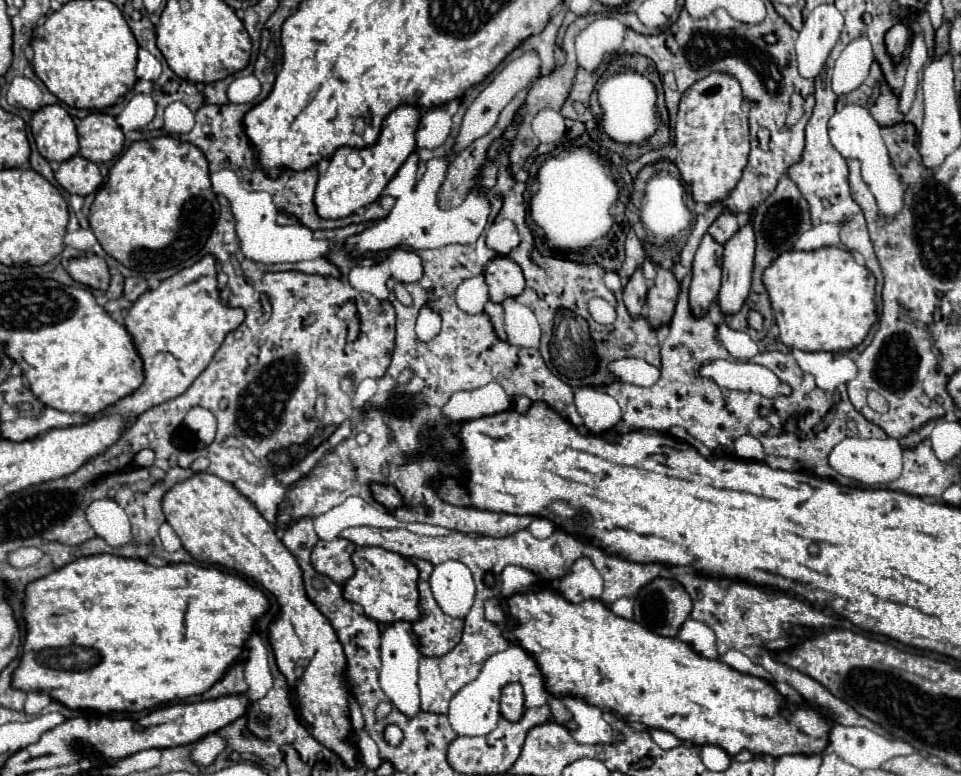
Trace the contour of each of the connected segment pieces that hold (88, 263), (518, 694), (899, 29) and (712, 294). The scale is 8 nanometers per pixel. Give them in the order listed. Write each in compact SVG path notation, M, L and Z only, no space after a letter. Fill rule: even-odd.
M97 255L71 259L67 271L75 281L89 285L93 289L101 289L101 291L105 291L109 287L109 281L111 281L109 267L107 267L105 259L101 259Z
M509 683L501 691L501 715L509 721L521 719L525 711L525 697L519 683Z
M895 25L889 29L889 35L885 37L885 43L887 43L887 51L893 55L893 59L901 59L901 53L907 45L907 39L909 39L909 29L905 25Z
M709 233L703 237L695 261L693 261L693 281L691 281L691 291L689 291L689 301L693 303L693 311L705 313L705 307L709 307L709 299L715 299L721 287L721 263L723 263L723 245L717 243Z

